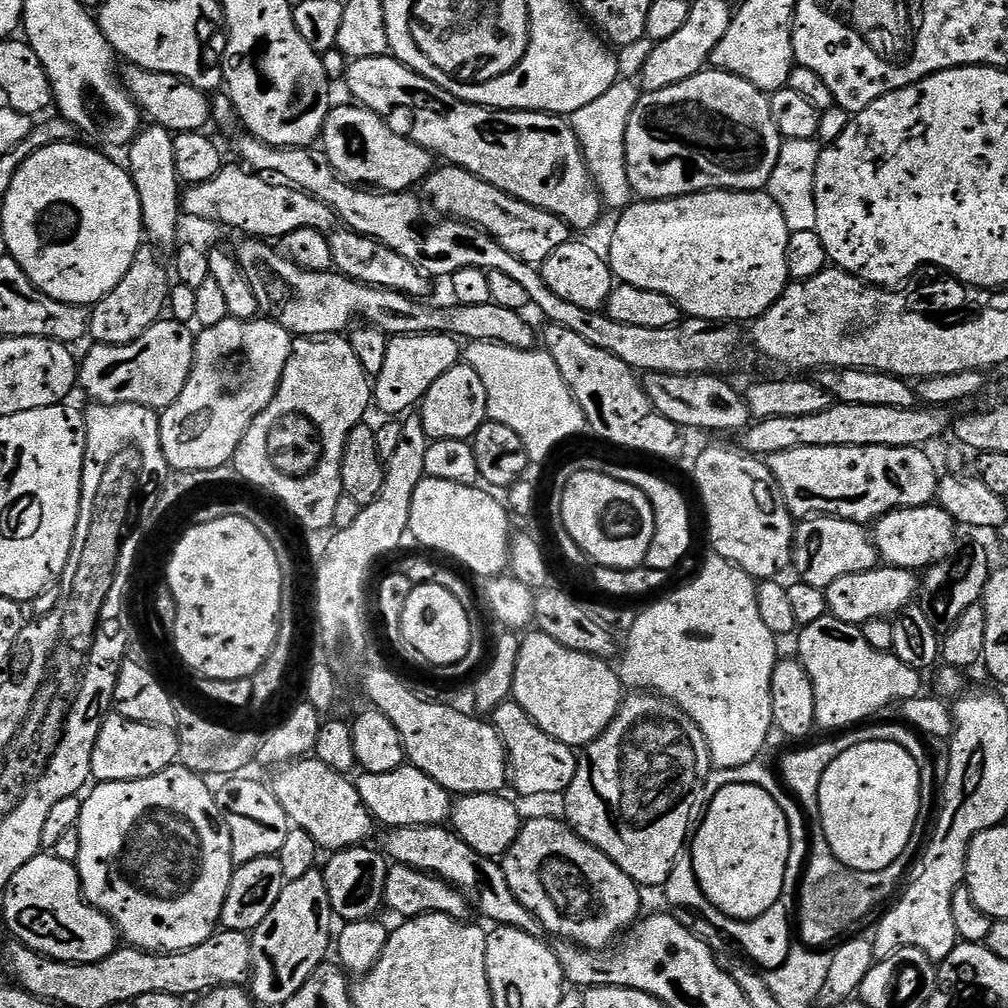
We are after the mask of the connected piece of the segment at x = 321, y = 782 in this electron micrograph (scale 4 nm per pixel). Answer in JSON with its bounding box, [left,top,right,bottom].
[270,758,373,852]

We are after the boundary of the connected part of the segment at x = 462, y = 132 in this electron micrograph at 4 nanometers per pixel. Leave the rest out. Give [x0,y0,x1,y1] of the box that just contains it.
[346,54,602,229]

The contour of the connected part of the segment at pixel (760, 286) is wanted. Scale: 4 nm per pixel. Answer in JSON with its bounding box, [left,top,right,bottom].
[606,190,790,322]

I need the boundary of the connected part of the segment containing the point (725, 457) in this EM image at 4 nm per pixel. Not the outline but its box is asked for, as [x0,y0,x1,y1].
[692,448,796,581]

